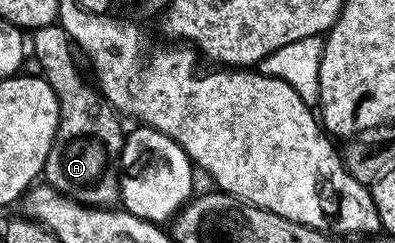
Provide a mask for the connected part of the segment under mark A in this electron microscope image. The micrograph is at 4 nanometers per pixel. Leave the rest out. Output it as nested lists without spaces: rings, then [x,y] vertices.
[[[42,26],[33,31],[32,38],[34,58],[42,69],[39,70],[41,77],[56,92],[60,108],[56,136],[48,152],[44,171],[45,185],[60,192],[65,198],[81,202],[83,206],[113,207],[119,201],[117,177],[102,177],[105,176],[110,161],[113,158],[115,161],[122,152],[124,129],[118,123],[119,115],[114,112],[102,114],[102,102],[98,99],[97,92],[82,79],[82,74],[74,63],[75,51],[71,40],[62,26]]]

